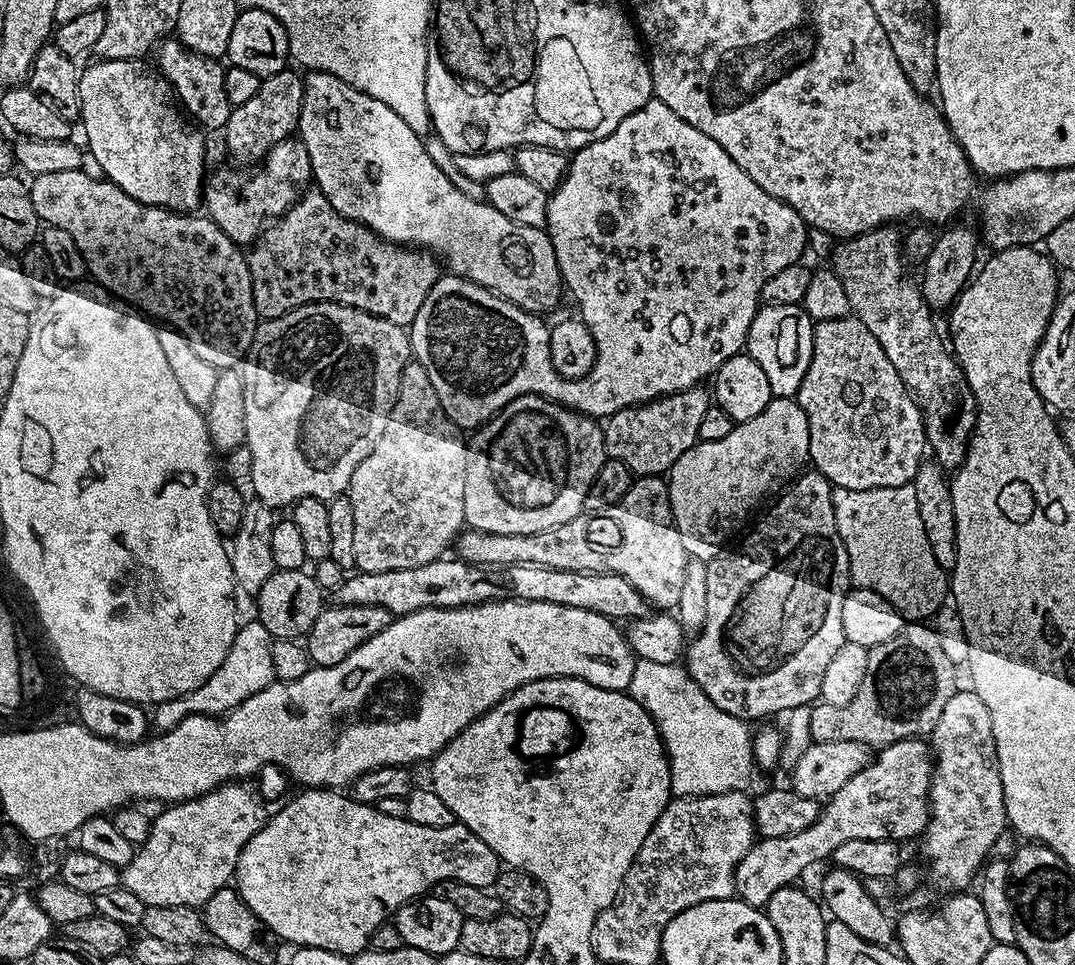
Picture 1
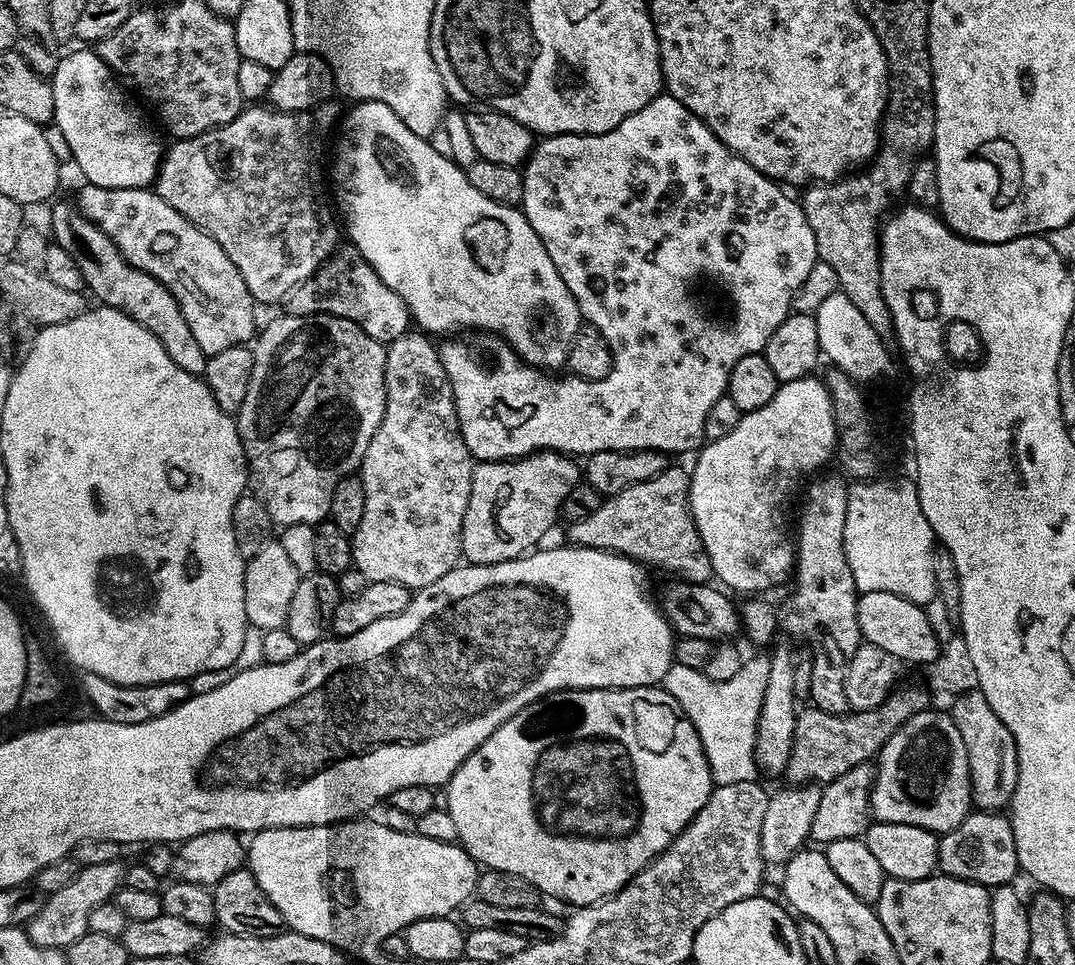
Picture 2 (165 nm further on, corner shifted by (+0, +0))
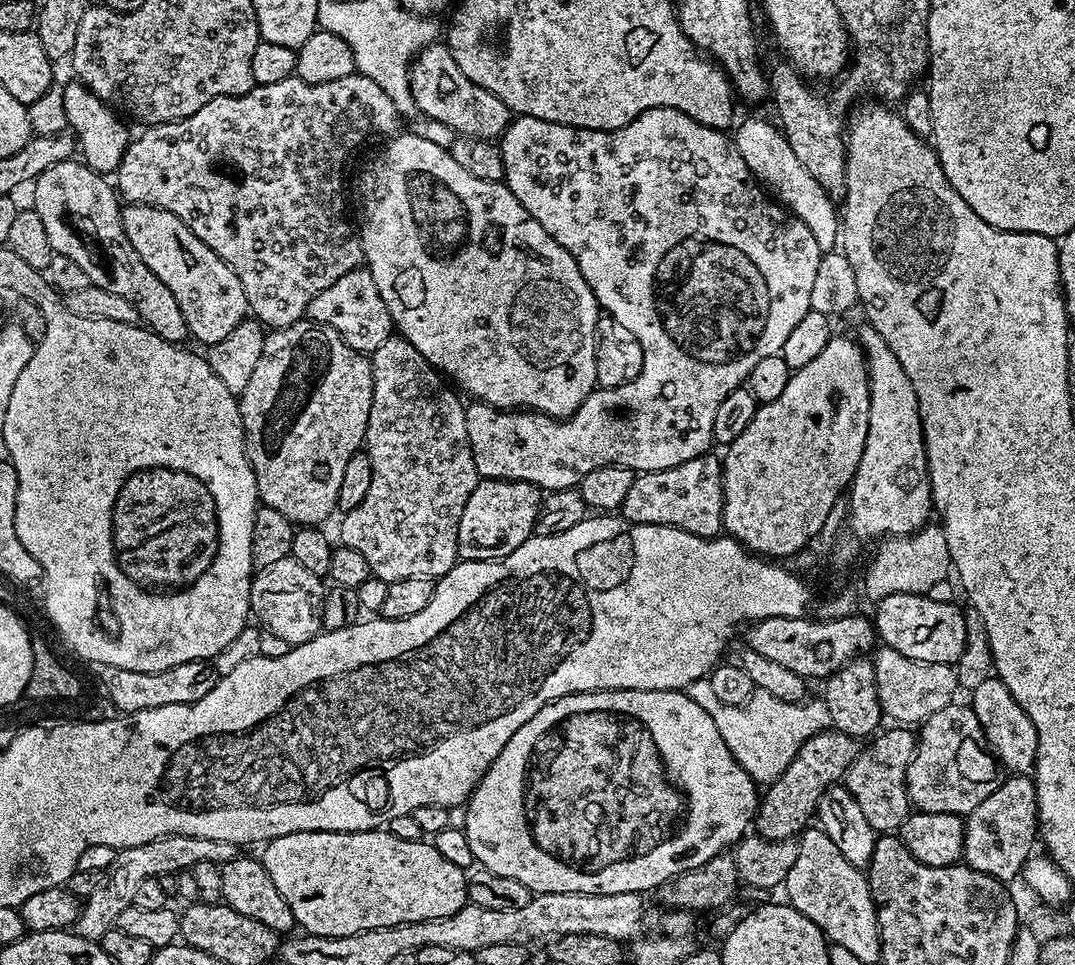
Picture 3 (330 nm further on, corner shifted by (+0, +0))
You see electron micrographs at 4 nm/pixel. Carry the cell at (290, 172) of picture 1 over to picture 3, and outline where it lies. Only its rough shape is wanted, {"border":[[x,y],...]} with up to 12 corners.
{"border":[[293,74],[143,129],[174,214],[269,329],[361,267],[344,167],[402,117]]}

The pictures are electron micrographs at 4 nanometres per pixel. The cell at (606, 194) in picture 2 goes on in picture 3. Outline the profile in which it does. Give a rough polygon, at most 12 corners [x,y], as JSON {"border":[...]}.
{"border":[[676,108],[517,115],[503,183],[642,370],[563,418],[464,410],[553,492],[713,447],[822,255]]}

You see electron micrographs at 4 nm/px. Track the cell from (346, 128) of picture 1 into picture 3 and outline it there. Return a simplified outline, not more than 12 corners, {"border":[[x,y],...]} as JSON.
{"border":[[404,130],[361,170],[395,331],[563,418],[602,312],[507,184]]}

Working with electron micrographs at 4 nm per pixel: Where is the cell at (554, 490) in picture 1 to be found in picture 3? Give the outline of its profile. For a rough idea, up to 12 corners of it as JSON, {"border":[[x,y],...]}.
{"border":[[481,479],[458,522],[460,560],[531,540],[541,489]]}

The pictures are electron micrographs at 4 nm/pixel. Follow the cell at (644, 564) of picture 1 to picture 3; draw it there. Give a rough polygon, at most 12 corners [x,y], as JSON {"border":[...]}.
{"border":[[719,455],[639,473],[631,524],[721,535]]}

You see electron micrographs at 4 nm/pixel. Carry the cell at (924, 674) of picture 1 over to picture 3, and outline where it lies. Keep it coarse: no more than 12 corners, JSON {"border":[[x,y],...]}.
{"border":[[835,730],[810,737],[763,789],[755,835],[790,840],[861,747]]}

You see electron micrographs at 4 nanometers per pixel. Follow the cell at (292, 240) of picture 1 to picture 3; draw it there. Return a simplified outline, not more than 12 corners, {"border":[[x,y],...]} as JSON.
{"border":[[364,266],[342,274],[308,304],[365,354],[394,332],[390,310]]}

